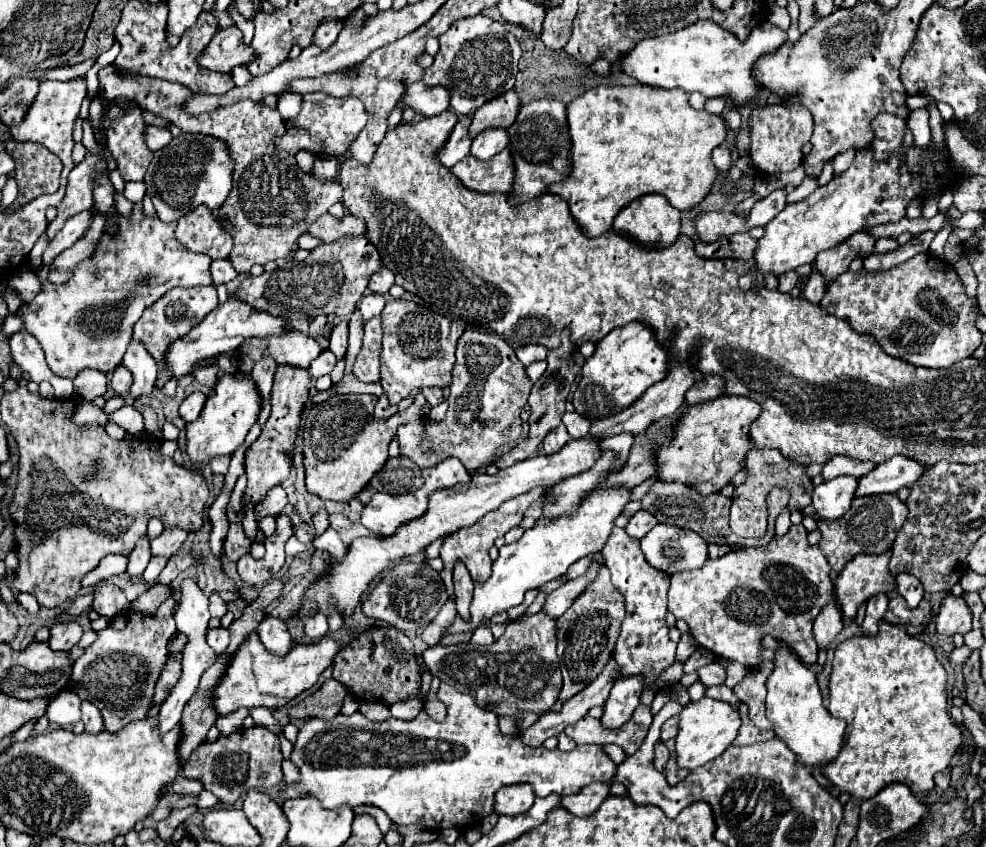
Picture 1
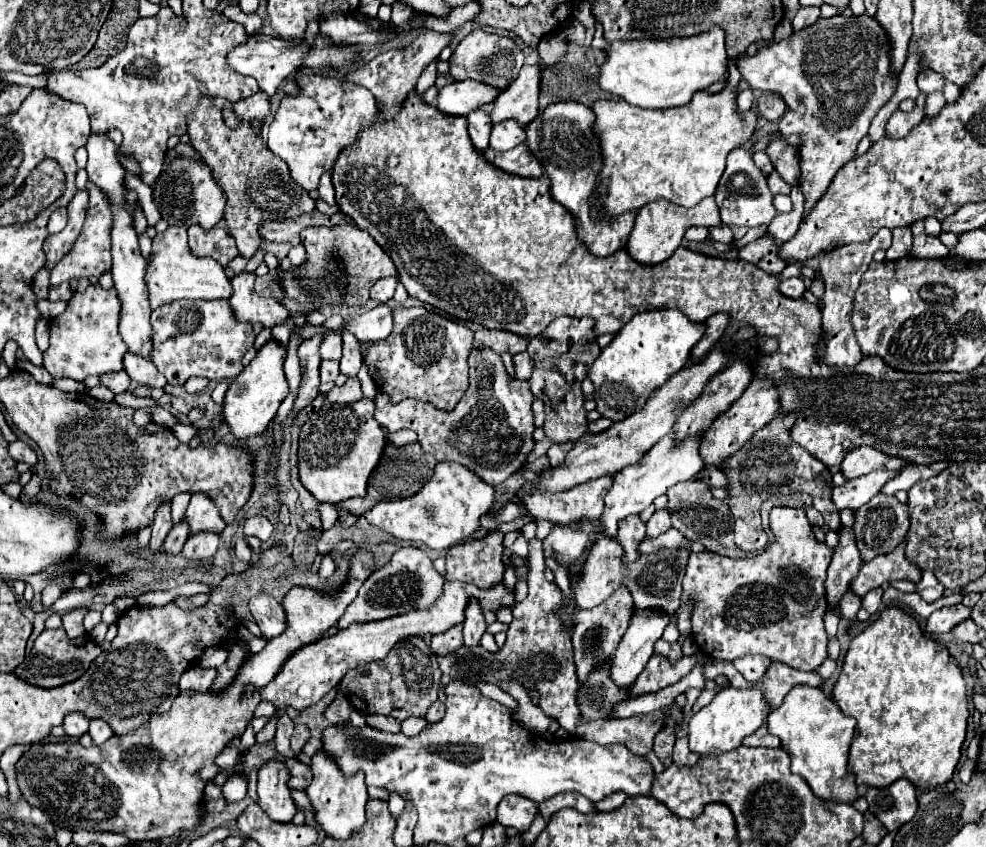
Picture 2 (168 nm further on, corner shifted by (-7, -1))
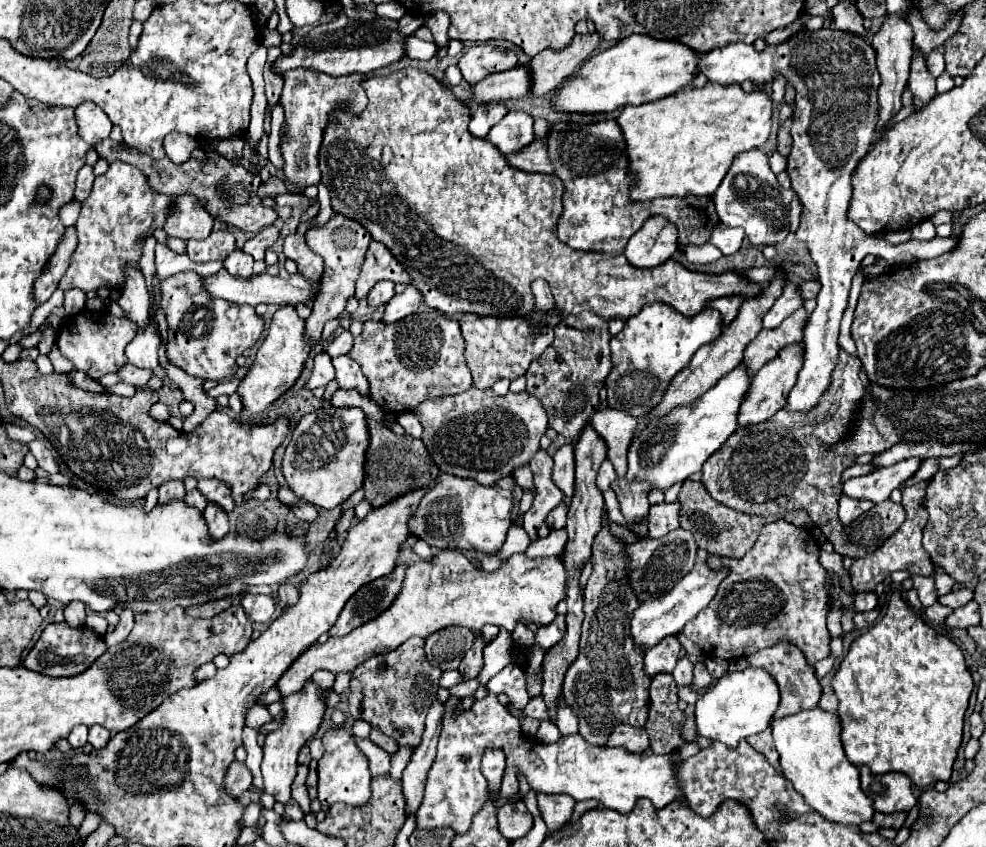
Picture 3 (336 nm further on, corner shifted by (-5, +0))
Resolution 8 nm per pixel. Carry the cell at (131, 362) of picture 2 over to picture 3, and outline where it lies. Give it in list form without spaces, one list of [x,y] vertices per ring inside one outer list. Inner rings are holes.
[[[147,320],[147,324],[139,330],[139,334],[127,344],[125,354],[131,364],[139,368],[151,368],[155,370],[159,366],[159,328],[153,320]]]

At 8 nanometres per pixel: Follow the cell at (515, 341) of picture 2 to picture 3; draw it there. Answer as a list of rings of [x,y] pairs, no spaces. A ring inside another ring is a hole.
[[[535,280],[531,284],[531,290],[533,290],[533,298],[535,298],[535,316],[531,316],[531,318],[541,318],[541,320],[527,320],[523,316],[511,316],[511,318],[507,318],[507,316],[477,316],[477,314],[469,314],[469,312],[461,316],[459,324],[461,324],[461,334],[465,340],[465,362],[471,370],[475,388],[485,390],[485,388],[491,388],[501,378],[515,380],[515,378],[523,376],[527,372],[529,364],[533,360],[537,360],[553,344],[555,326],[561,322],[559,314],[549,314],[555,308],[555,298],[545,280]]]

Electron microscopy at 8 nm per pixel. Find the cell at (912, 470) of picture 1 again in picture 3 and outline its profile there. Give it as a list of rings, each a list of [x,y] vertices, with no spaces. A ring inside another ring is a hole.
[[[955,456],[955,458],[927,458],[927,460],[923,460],[919,472],[917,472],[915,476],[911,476],[911,480],[907,480],[903,486],[929,480],[929,478],[935,476],[935,472],[945,470],[945,468],[951,468],[951,466],[955,466],[957,462],[959,462],[959,456]]]

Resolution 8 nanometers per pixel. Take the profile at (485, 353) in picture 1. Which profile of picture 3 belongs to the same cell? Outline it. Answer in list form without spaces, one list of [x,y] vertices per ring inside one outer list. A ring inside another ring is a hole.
[[[469,388],[457,396],[429,398],[413,412],[423,424],[423,442],[439,470],[459,478],[473,478],[483,486],[493,486],[519,464],[527,464],[549,428],[545,408],[527,392],[497,396],[493,390]]]

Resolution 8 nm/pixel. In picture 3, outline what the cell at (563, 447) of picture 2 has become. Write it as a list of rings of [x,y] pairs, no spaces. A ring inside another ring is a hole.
[[[563,446],[553,456],[555,468],[553,468],[553,482],[559,486],[559,490],[573,498],[575,494],[575,458],[573,458],[573,446]]]

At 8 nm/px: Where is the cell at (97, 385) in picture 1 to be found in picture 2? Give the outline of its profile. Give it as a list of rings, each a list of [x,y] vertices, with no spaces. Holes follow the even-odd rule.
[[[117,371],[117,373],[103,373],[101,377],[101,385],[105,385],[107,389],[111,389],[115,395],[123,393],[129,389],[129,375],[125,371]]]

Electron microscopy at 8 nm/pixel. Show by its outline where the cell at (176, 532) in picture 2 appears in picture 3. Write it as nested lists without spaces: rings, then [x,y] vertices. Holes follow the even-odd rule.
[[[193,488],[193,490],[187,492],[185,502],[191,504],[191,506],[195,506],[195,508],[201,508],[201,512],[203,512],[203,508],[205,508],[205,504],[207,504],[207,500],[201,496],[201,492],[199,492],[197,488]]]

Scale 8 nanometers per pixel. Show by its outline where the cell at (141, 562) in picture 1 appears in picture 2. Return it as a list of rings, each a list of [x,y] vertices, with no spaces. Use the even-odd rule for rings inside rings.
[[[169,503],[161,505],[155,513],[155,521],[153,521],[153,531],[151,531],[151,541],[149,541],[149,551],[155,555],[161,551],[163,541],[167,537],[167,533],[171,531],[171,513],[169,513]]]

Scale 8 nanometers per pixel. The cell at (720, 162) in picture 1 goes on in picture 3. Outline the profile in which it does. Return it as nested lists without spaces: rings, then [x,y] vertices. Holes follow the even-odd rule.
[[[761,150],[743,152],[743,156],[735,158],[735,164],[731,166],[731,172],[723,178],[723,184],[713,196],[719,220],[725,226],[739,226],[745,230],[751,244],[779,244],[787,238],[791,232],[791,200],[795,198],[793,190],[781,188],[777,182],[777,176],[769,168],[767,154]]]

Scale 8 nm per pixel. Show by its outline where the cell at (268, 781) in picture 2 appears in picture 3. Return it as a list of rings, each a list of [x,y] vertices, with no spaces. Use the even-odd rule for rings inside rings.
[[[309,680],[301,692],[297,694],[289,694],[281,698],[283,704],[283,724],[267,734],[265,738],[265,746],[263,746],[263,762],[261,762],[261,772],[265,778],[265,792],[273,794],[277,802],[287,804],[291,800],[291,782],[297,774],[297,754],[299,750],[317,734],[321,722],[323,722],[323,714],[325,714],[325,694],[329,690],[321,688],[319,684],[315,684],[313,680]]]

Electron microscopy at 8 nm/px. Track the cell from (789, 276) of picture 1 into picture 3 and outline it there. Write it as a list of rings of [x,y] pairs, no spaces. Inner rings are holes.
[[[787,282],[783,294],[775,300],[773,308],[765,314],[763,318],[763,328],[777,328],[791,312],[795,312],[795,308],[803,306],[803,300],[799,300],[799,292],[795,292],[797,284]]]

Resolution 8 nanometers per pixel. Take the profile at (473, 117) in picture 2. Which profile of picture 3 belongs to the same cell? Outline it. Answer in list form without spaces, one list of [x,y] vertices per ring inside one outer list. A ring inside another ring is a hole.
[[[491,102],[491,104],[481,104],[473,110],[471,122],[469,122],[469,132],[477,138],[485,138],[487,132],[493,128],[493,124],[497,124],[505,114],[507,114],[507,106],[501,102]]]

